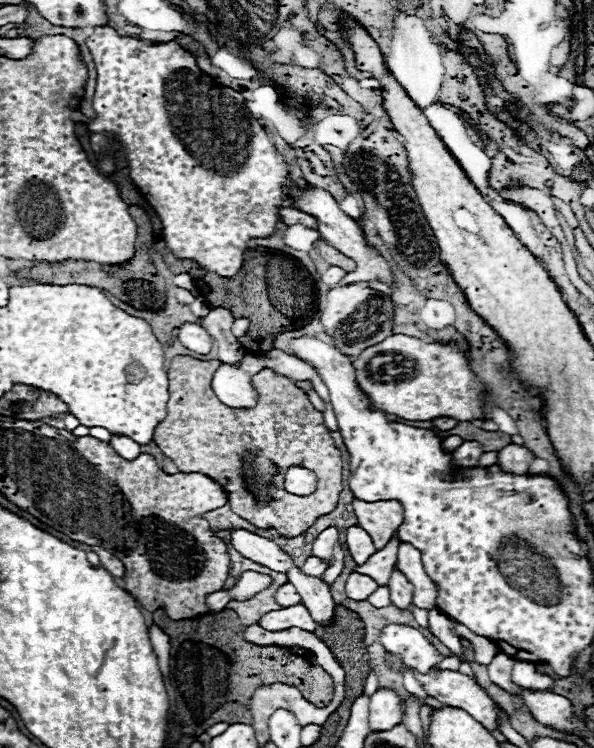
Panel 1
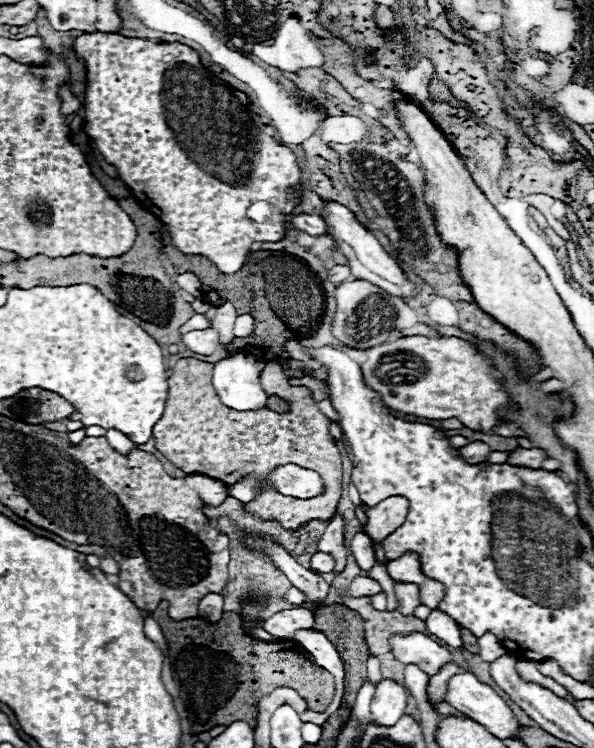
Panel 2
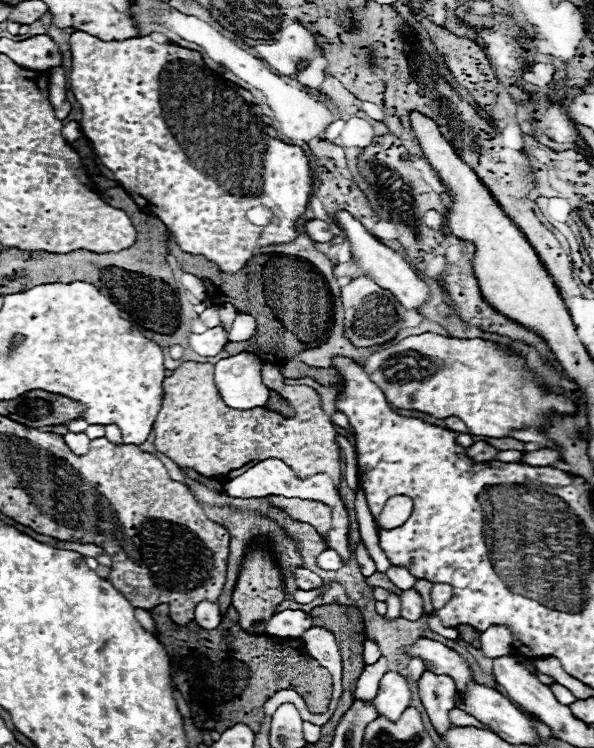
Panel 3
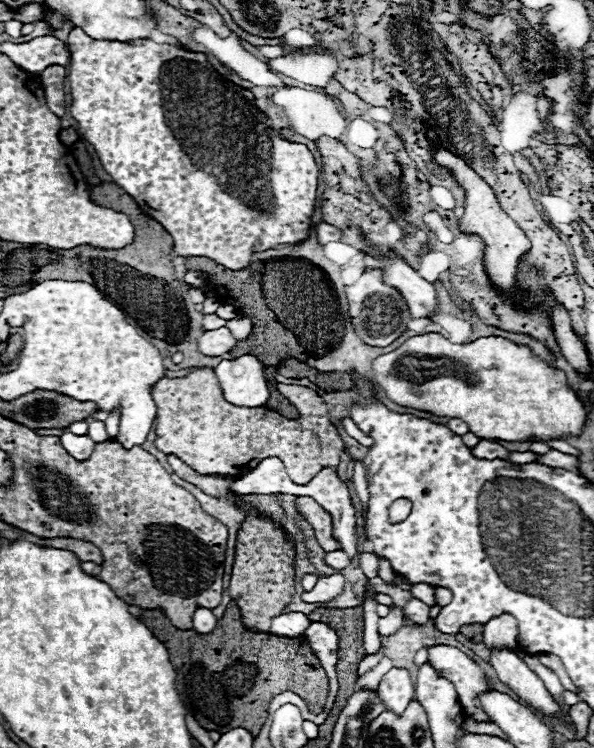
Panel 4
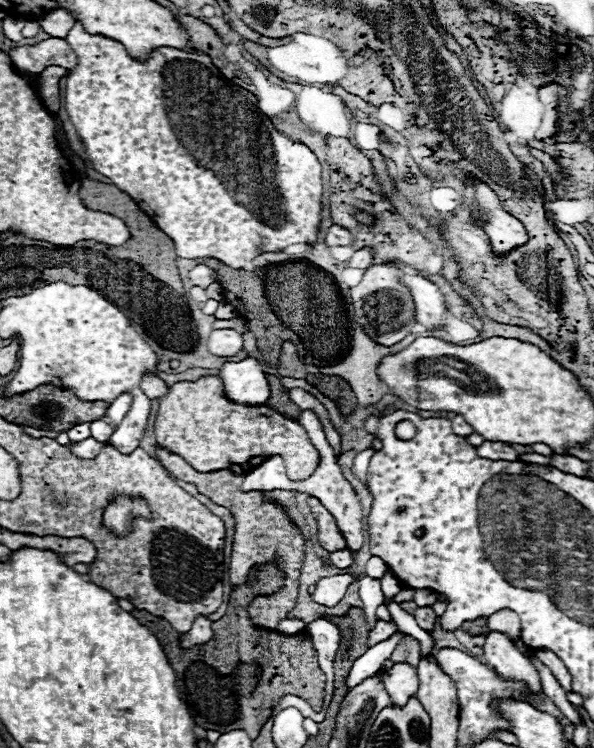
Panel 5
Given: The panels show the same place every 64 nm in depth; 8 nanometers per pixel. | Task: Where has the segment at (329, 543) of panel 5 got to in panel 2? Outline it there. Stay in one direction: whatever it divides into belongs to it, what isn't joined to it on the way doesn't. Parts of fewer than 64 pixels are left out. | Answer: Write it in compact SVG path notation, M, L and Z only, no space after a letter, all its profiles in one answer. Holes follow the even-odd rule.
M181 358L170 370L168 400L164 416L156 422L156 448L182 472L204 474L232 486L248 472L268 474L284 464L300 464L316 470L322 476L324 492L310 500L284 496L278 490L268 490L244 504L246 512L256 512L262 520L278 520L286 530L298 530L312 520L328 520L338 506L342 494L342 462L334 438L328 432L328 418L318 410L312 394L302 386L290 386L288 376L276 364L266 364L260 374L262 388L268 396L278 396L288 402L288 412L258 408L254 412L238 412L224 406L212 386L212 362Z

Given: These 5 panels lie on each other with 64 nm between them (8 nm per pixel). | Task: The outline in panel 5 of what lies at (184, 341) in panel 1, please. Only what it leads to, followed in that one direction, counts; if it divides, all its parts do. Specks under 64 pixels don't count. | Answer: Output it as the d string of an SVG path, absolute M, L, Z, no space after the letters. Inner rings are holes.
M214 330L208 336L208 352L214 356L236 356L242 342L242 336L234 330Z

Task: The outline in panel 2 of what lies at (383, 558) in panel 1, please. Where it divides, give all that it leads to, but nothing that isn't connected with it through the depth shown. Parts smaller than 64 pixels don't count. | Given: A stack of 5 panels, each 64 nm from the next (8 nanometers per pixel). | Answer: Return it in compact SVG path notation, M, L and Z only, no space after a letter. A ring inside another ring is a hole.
M388 558L384 560L384 562L374 562L374 566L372 566L372 570L370 572L362 572L364 576L370 576L370 578L374 578L380 586L382 586L382 590L386 592L386 598L388 598L388 610L396 610L396 598L394 598L394 582L392 582L392 578L388 576L388 572L386 572L386 566L388 566Z

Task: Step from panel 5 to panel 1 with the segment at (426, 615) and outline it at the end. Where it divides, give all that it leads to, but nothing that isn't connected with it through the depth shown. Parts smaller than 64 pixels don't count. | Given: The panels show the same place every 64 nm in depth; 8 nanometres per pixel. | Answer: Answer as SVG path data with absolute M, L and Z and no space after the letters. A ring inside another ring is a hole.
M392 570L390 574L390 582L388 582L388 588L390 588L390 600L392 604L396 604L398 608L410 608L412 606L412 584L406 580L406 576L400 572L400 570Z

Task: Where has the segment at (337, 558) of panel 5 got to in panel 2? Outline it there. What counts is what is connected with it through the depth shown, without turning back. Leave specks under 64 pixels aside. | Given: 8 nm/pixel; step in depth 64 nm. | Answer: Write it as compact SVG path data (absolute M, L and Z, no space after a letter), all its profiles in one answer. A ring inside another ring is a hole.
M316 552L316 554L310 558L310 570L312 570L312 572L330 572L332 568L334 568L334 560L332 560L332 556L328 556L328 554Z

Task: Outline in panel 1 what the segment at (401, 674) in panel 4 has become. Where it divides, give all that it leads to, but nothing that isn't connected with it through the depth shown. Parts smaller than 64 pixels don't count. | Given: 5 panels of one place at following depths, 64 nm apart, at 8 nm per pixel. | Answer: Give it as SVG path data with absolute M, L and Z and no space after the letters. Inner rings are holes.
M378 690L370 698L370 732L392 730L400 724L402 700L392 690Z

